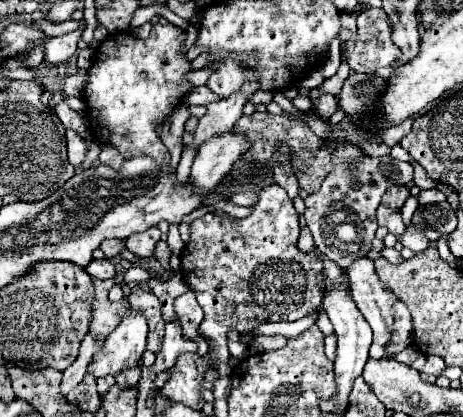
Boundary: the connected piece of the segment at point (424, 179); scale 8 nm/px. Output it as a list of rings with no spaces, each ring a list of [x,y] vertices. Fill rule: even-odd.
[[[415,162],[413,164],[414,176],[413,180],[416,186],[418,186],[421,190],[435,188],[437,183],[434,182],[431,178],[428,177],[426,171]]]

